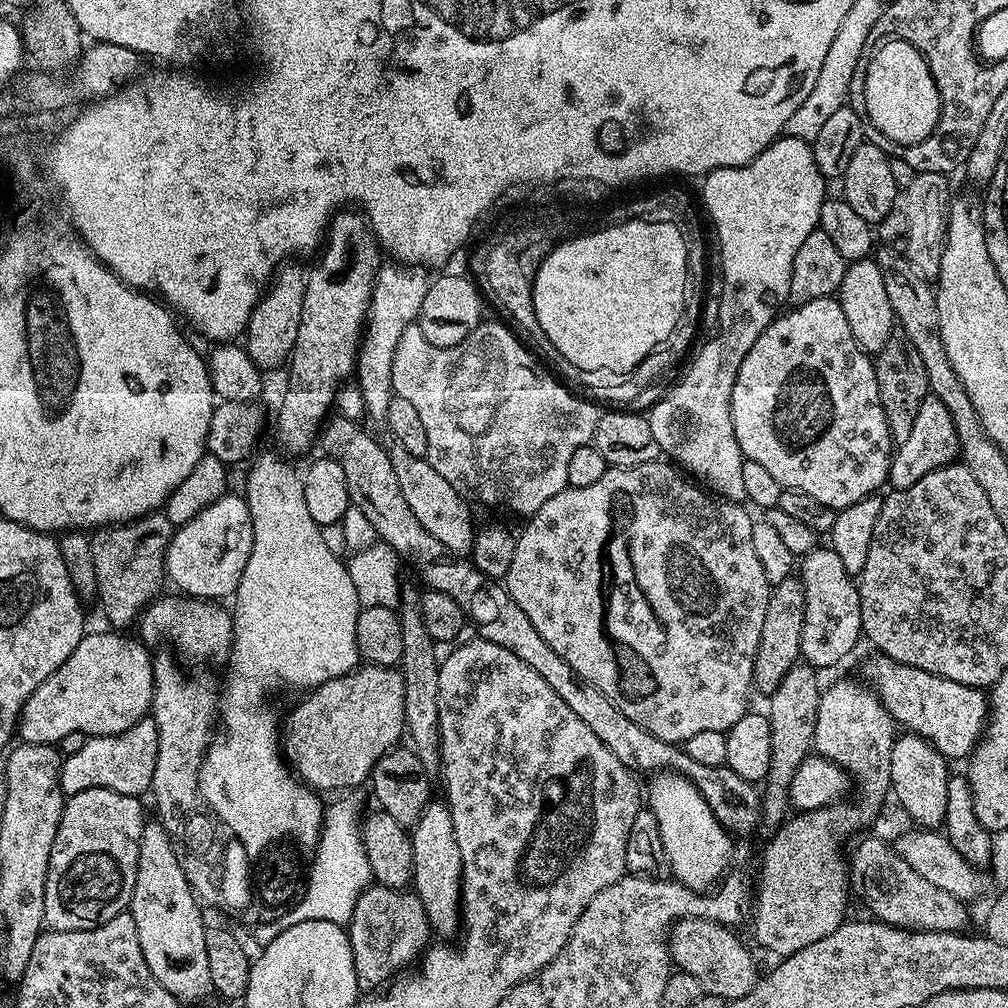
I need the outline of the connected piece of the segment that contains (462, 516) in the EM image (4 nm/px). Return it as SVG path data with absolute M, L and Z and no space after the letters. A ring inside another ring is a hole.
M393 443L388 448L388 457L391 458L394 474L398 477L402 498L406 498L406 506L410 506L414 518L418 518L418 522L451 552L471 553L474 527L472 528L472 512L468 509L469 501L458 490L454 490L454 486L450 486L450 482L446 482L446 478L442 478L442 474L438 474L434 466L430 466L428 459L412 456L406 446Z

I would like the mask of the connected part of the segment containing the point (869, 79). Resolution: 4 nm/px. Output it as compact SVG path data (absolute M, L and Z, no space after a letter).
M887 39L873 51L863 78L864 114L871 127L900 145L916 145L933 132L941 112L941 98L924 55L905 40Z

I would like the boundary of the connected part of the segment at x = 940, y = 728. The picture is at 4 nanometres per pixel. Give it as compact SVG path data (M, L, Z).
M872 654L865 662L864 676L901 729L929 740L949 762L963 761L972 755L990 716L990 704L981 689L962 686L962 682L950 682L950 678L906 666L879 654Z

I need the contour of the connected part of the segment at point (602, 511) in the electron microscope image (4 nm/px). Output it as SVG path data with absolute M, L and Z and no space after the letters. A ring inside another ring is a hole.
M660 458L642 466L609 466L602 478L598 478L598 482L581 488L566 487L554 494L554 498L550 498L546 506L527 517L525 524L528 525L516 536L514 559L510 561L506 587L510 598L514 598L518 606L522 606L526 618L534 622L534 630L538 630L538 634L546 638L546 646L550 646L554 654L566 658L566 662L570 662L570 666L574 666L574 670L578 670L578 674L582 674L586 682L598 686L598 690L602 690L602 694L606 694L606 698L610 698L610 702L614 702L614 706L622 710L622 714L626 714L630 722L642 726L642 730L654 734L654 738L662 738L680 746L702 730L727 733L734 722L738 722L738 718L742 718L750 710L748 695L753 695L754 692L754 662L758 642L762 638L762 621L766 618L766 602L770 591L766 572L762 570L758 554L754 551L754 520L753 517L748 517L747 510L749 511L743 503L721 500L709 494L703 487L693 483L683 471Z

